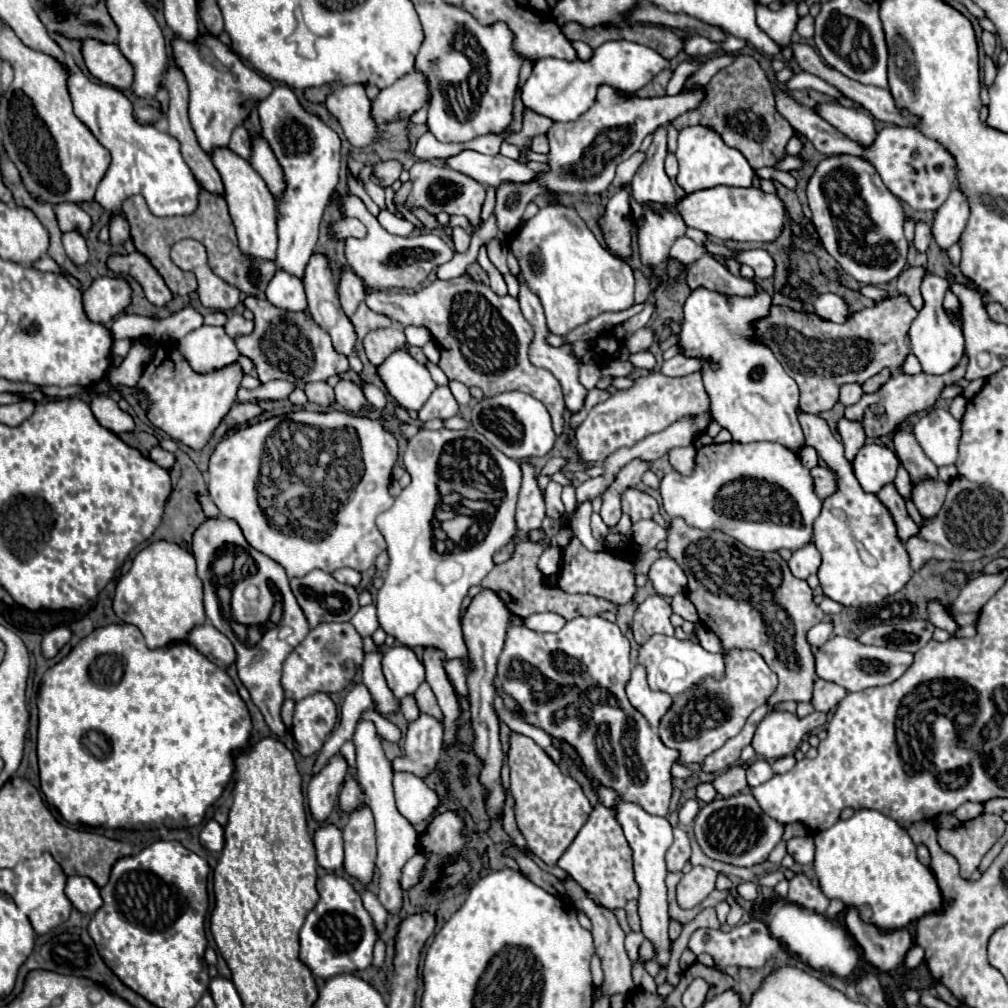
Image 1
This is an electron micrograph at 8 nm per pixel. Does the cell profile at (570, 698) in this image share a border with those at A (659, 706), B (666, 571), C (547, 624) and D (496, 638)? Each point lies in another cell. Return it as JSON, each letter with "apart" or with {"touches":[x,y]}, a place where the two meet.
{"A":{"touches":[633,705]},"B":"apart","C":{"touches":[544,632]},"D":{"touches":[501,651]}}

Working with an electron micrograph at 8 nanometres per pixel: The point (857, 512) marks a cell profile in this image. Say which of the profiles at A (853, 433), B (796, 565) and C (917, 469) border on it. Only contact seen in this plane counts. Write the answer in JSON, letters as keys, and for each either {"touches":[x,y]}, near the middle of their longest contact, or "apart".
{"A":{"touches":[844,452]},"B":{"touches":[820,555]},"C":"apart"}

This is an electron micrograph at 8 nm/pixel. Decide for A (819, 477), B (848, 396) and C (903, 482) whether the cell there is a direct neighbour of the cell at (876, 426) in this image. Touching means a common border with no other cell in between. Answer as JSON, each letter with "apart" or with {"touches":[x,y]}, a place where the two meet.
{"A":"apart","B":{"touches":[857,402]},"C":"apart"}

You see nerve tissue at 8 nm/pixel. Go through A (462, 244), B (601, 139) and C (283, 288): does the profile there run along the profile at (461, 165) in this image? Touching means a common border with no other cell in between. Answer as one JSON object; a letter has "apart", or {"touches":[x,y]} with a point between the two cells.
{"A":"apart","B":{"touches":[516,181]},"C":"apart"}

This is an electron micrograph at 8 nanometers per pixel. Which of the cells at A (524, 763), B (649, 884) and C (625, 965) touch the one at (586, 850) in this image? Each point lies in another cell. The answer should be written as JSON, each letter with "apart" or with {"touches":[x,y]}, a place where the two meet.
{"A":{"touches":[575,837]},"B":{"touches":[627,843]},"C":{"touches":[578,884]}}

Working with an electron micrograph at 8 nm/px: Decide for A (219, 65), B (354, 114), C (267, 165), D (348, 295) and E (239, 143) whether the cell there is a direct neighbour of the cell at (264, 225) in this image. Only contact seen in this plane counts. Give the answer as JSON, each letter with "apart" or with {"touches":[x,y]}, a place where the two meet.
{"A":{"touches":[218,146]},"B":"apart","C":{"touches":[262,177]},"D":"apart","E":{"touches":[237,154]}}

